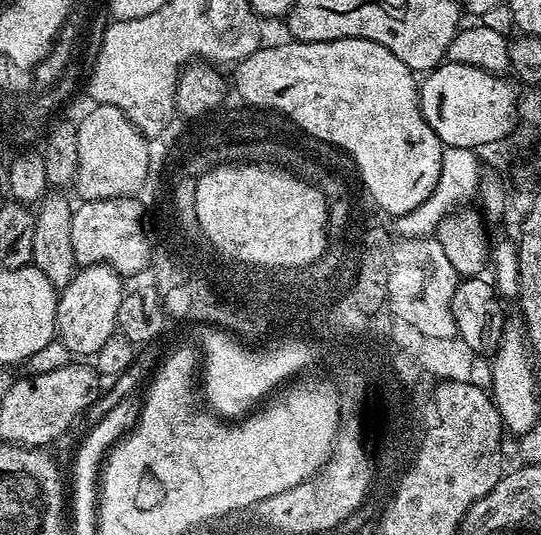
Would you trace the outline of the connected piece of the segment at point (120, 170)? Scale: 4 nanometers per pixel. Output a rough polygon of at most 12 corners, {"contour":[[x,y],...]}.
{"contour":[[112,104],[76,123],[81,200],[145,190],[149,140]]}

